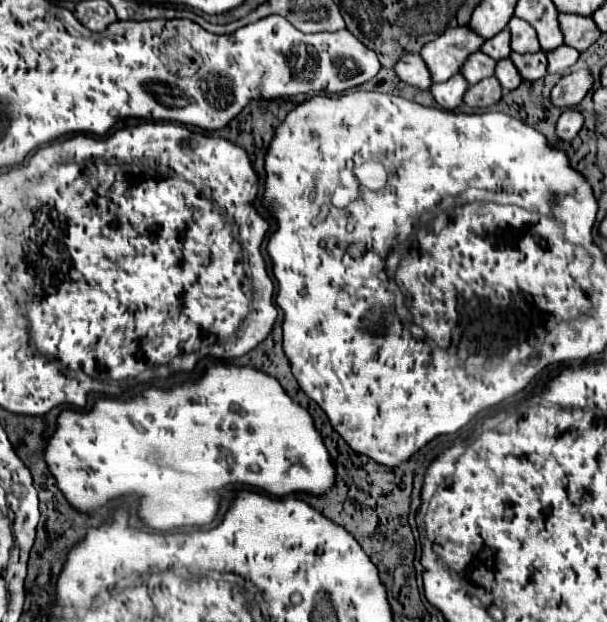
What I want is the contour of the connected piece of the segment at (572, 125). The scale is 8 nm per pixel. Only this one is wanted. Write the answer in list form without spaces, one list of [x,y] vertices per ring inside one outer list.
[[[565,109],[557,121],[557,135],[563,139],[573,139],[583,127],[583,115],[577,109]]]

